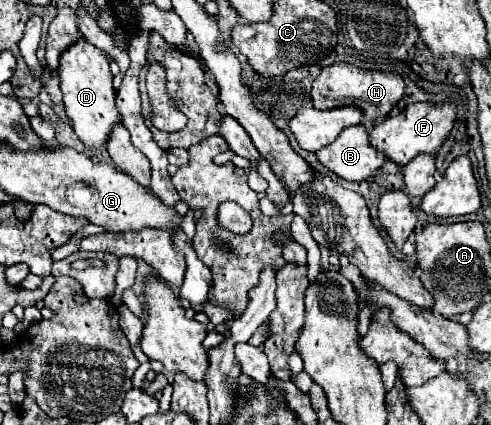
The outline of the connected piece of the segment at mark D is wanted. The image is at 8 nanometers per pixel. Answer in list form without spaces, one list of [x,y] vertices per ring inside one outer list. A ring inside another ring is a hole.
[[[78,40],[70,46],[58,66],[60,90],[64,94],[64,112],[74,122],[74,132],[88,150],[106,150],[110,130],[122,122],[122,116],[116,108],[116,90],[112,86],[112,72],[106,60],[106,54],[92,46],[88,40]]]

